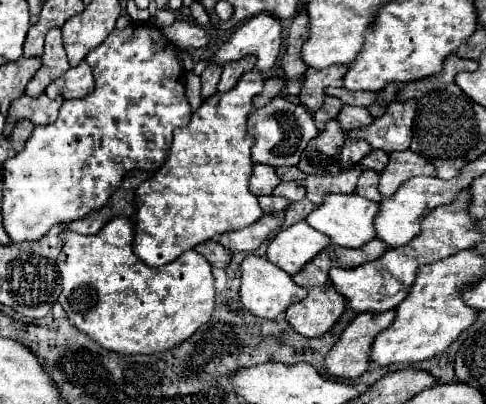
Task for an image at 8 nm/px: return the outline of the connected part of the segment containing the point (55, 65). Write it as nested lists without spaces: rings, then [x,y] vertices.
[[[52,27],[52,31],[48,31],[46,35],[46,45],[44,45],[44,55],[42,55],[42,67],[36,71],[36,75],[28,81],[26,87],[26,95],[30,97],[38,97],[40,93],[44,93],[44,89],[58,79],[62,73],[66,73],[70,69],[68,59],[66,59],[66,51],[62,45],[62,35],[60,29]]]

